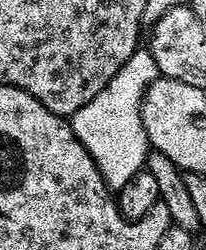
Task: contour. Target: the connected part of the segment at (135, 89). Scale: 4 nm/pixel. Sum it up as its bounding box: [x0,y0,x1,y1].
[71,47,161,191]

